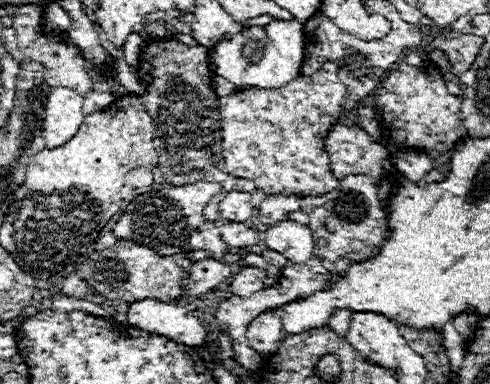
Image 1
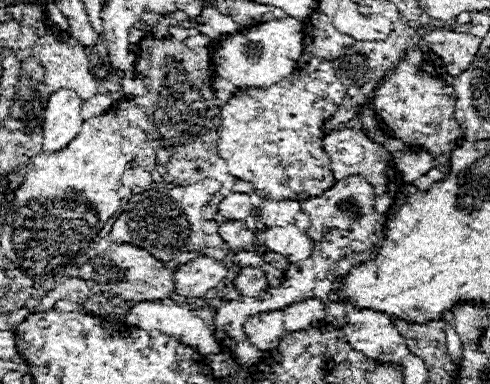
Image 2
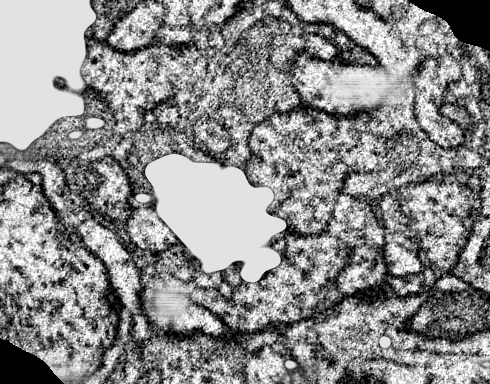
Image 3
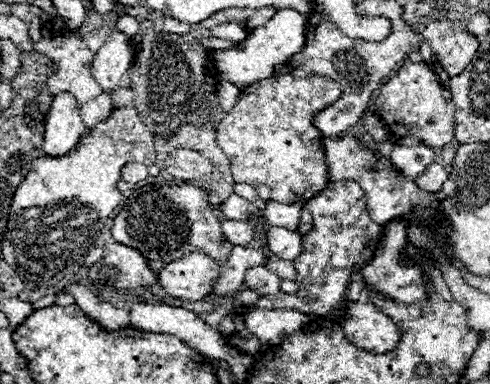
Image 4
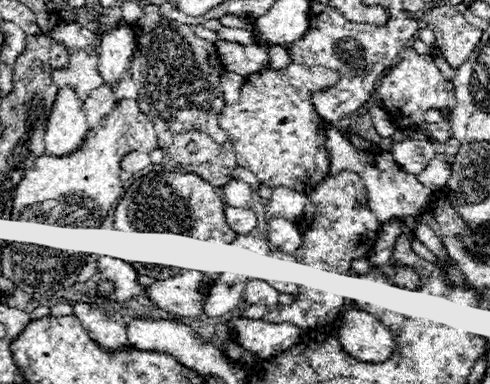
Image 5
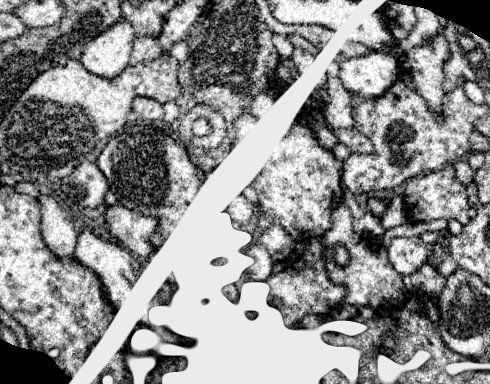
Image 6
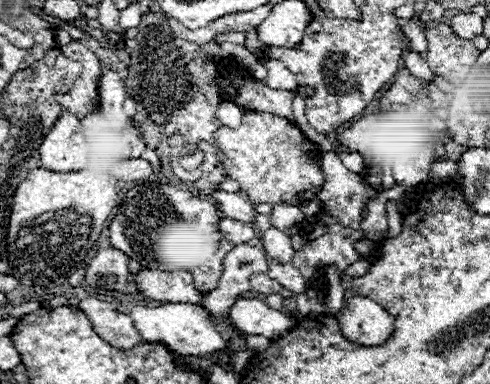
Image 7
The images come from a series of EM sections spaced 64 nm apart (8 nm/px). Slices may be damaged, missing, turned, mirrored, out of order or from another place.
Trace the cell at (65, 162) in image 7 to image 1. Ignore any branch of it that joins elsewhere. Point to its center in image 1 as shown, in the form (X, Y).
(63, 114)

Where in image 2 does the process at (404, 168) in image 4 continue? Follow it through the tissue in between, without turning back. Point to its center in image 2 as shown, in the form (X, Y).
(412, 165)

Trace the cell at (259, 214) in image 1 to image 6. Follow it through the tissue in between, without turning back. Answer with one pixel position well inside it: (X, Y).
(280, 244)

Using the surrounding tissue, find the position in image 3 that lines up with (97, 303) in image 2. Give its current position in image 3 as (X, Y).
(60, 198)

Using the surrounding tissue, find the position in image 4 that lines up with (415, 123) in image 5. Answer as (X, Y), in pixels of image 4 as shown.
(413, 130)

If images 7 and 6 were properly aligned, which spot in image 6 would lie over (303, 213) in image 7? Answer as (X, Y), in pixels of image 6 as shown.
(294, 248)

